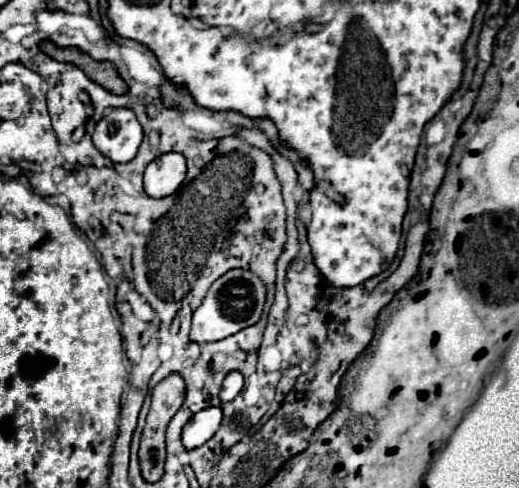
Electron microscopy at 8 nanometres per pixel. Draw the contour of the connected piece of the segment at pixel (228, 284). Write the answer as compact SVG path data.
M229 270L221 278L217 278L207 296L203 298L203 304L193 312L193 326L191 326L191 340L203 344L203 342L217 342L231 334L237 334L239 330L245 330L259 322L263 304L267 298L267 286L261 282L259 276L255 276L249 270Z

